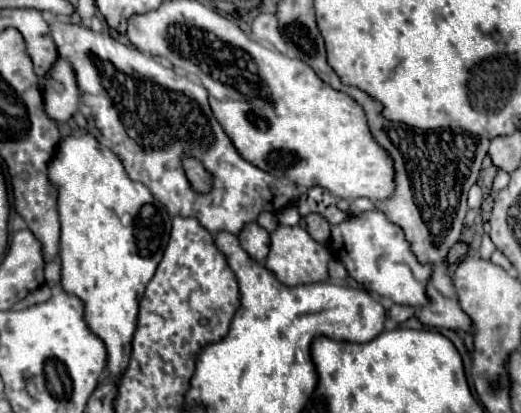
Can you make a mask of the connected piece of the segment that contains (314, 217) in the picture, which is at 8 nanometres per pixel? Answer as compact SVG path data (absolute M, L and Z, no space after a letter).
M309 213L307 217L305 217L305 223L307 223L307 231L309 231L309 235L317 241L317 243L327 243L327 239L329 239L329 223L327 223L327 219L323 217L323 215L319 215L319 213Z

